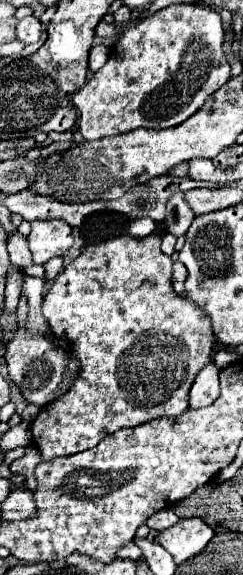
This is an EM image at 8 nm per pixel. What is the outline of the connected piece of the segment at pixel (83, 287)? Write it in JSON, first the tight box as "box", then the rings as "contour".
{"box":[30,232,214,460],"contour":[[[154,232],[154,234],[146,236],[146,238],[134,238],[134,236],[126,234],[126,236],[110,238],[106,242],[90,244],[90,246],[86,246],[82,250],[82,254],[74,262],[70,262],[58,274],[58,278],[50,286],[48,294],[44,296],[42,314],[46,316],[46,320],[50,324],[50,332],[54,336],[58,336],[58,338],[66,338],[68,340],[70,354],[78,360],[78,374],[76,374],[76,380],[72,380],[72,386],[70,386],[68,394],[62,394],[58,400],[54,400],[48,406],[44,406],[40,410],[40,414],[36,416],[36,420],[32,422],[32,426],[30,426],[32,442],[40,450],[42,460],[50,460],[50,458],[56,458],[56,456],[70,456],[70,454],[94,448],[104,436],[108,436],[108,434],[112,434],[112,432],[116,432],[120,428],[132,428],[132,426],[138,426],[138,424],[144,424],[144,422],[148,422],[152,418],[162,418],[162,416],[174,418],[176,414],[182,414],[188,408],[188,390],[190,390],[196,374],[212,358],[210,354],[212,354],[212,348],[214,348],[214,334],[212,334],[212,324],[210,324],[208,314],[196,302],[192,302],[186,294],[178,294],[172,288],[172,258],[166,256],[160,250],[160,242],[162,242],[162,236]]]}

